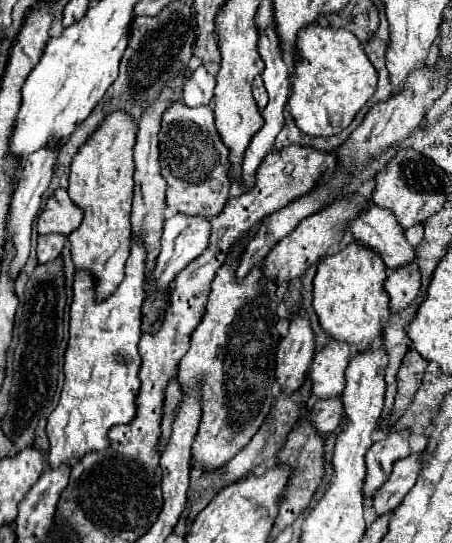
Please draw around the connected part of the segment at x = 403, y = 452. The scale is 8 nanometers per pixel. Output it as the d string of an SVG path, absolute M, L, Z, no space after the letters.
M402 429L396 433L388 433L382 441L376 441L366 453L366 481L364 481L364 497L370 499L372 491L376 491L392 473L394 461L400 461L410 455L408 447L410 431Z

